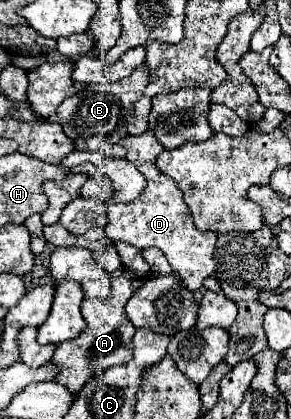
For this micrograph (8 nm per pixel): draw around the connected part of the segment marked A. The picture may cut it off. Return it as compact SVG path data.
M123 266L111 274L111 294L107 300L83 300L81 314L87 322L87 328L79 334L77 340L69 340L57 346L53 362L59 366L59 376L55 382L67 386L69 392L77 394L89 376L99 374L101 370L107 370L115 364L127 364L133 358L131 338L135 334L135 326L125 314L125 304L135 294L135 290L143 286L145 280L145 276L139 276L137 272Z

